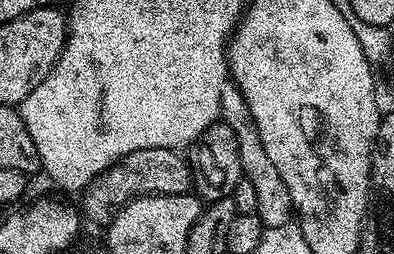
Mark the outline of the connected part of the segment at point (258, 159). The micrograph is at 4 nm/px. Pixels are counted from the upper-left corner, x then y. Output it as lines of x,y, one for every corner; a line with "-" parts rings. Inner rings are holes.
231,80
222,84
220,118
227,126
234,128
234,136
238,140
238,156
242,160
242,172
246,182
252,185
252,194
256,197
254,213
264,221
267,228
278,228
278,224
293,221
290,188
286,188
286,180
278,176
278,168
274,168
270,156
266,156
266,148
262,146
262,136
258,134
258,124
254,124
254,116
250,116
250,104
246,104
242,92

